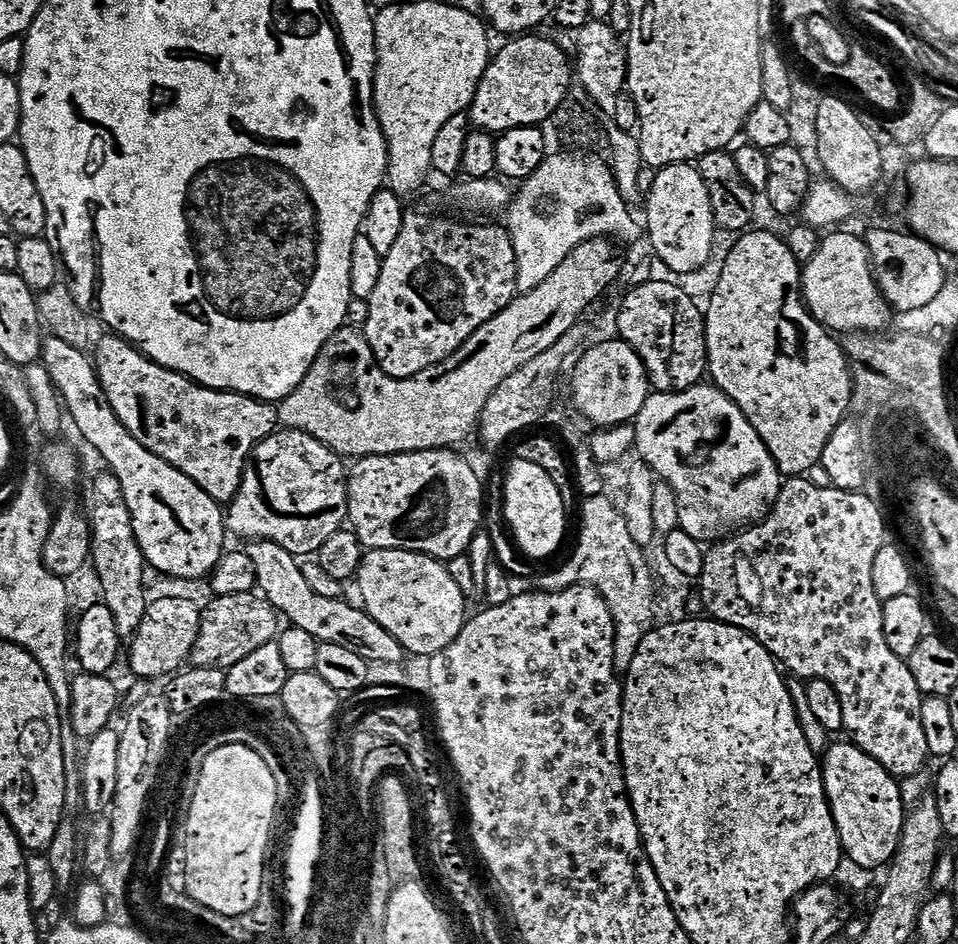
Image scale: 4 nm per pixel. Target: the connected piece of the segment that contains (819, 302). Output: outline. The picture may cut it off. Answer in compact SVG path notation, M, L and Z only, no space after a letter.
M836 230L825 235L820 241L818 250L810 262L802 268L802 299L808 305L808 311L819 324L831 330L833 333L853 332L856 329L863 329L866 333L875 333L876 328L886 325L890 320L890 305L880 292L880 285L877 284L872 271L867 243L848 232Z

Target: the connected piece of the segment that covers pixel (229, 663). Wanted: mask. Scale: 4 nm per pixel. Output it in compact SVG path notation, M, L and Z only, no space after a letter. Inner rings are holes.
M255 591L216 596L203 609L201 630L192 650L191 663L197 668L233 668L254 650L273 643L282 628L282 620L269 600Z

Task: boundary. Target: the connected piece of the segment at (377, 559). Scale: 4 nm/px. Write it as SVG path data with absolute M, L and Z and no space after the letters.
M374 548L364 553L360 571L354 577L354 584L360 587L360 596L364 599L363 607L374 613L376 621L404 647L405 653L431 658L454 643L465 626L464 592L444 568L447 567L432 556L401 548Z

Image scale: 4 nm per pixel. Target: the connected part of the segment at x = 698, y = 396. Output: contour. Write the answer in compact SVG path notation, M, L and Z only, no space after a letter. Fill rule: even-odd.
M701 382L695 388L688 388L684 392L657 392L653 391L648 397L648 401L642 406L642 410L634 421L636 429L635 451L640 451L639 459L655 473L663 483L670 485L674 494L678 498L678 518L680 519L679 531L690 534L690 538L701 542L720 542L741 530L747 530L760 523L772 507L776 505L776 500L780 496L780 486L782 483L782 473L776 459L773 458L770 450L764 444L758 434L758 430L749 422L746 414L725 392L708 382Z

